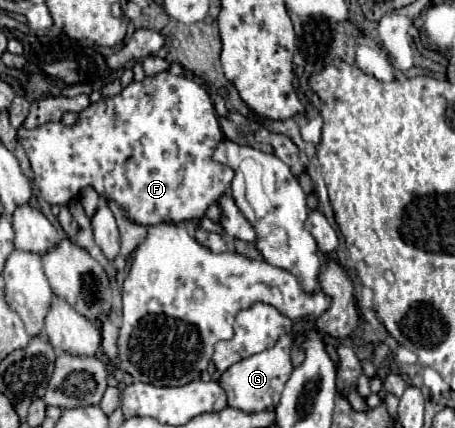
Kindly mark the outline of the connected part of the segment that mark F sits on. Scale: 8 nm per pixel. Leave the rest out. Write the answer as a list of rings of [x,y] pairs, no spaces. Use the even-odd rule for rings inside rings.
[[[163,71],[155,77],[145,77],[143,81],[133,81],[129,83],[119,95],[115,97],[109,97],[109,99],[101,99],[97,103],[91,103],[85,111],[81,111],[79,115],[79,123],[73,125],[73,127],[65,127],[63,123],[45,123],[41,127],[35,127],[35,129],[19,129],[17,131],[17,137],[19,137],[19,143],[23,145],[29,161],[31,161],[31,167],[33,167],[33,181],[35,185],[39,187],[41,191],[41,197],[49,203],[49,205],[67,205],[69,199],[73,195],[79,195],[79,191],[87,185],[93,185],[97,189],[97,193],[103,197],[103,199],[115,199],[125,215],[129,219],[133,219],[135,223],[143,223],[143,225],[155,225],[155,223],[163,223],[163,221],[171,221],[171,223],[183,223],[183,221],[189,221],[189,219],[195,219],[195,217],[201,217],[205,215],[207,207],[211,203],[215,203],[231,185],[231,179],[233,179],[233,169],[223,165],[223,163],[215,163],[211,157],[213,157],[213,151],[215,147],[219,145],[219,141],[223,141],[223,131],[219,127],[219,117],[217,117],[217,111],[215,111],[215,105],[209,97],[209,93],[199,85],[195,83],[193,79],[187,79],[187,77],[177,77],[177,75],[171,75],[169,71]]]

